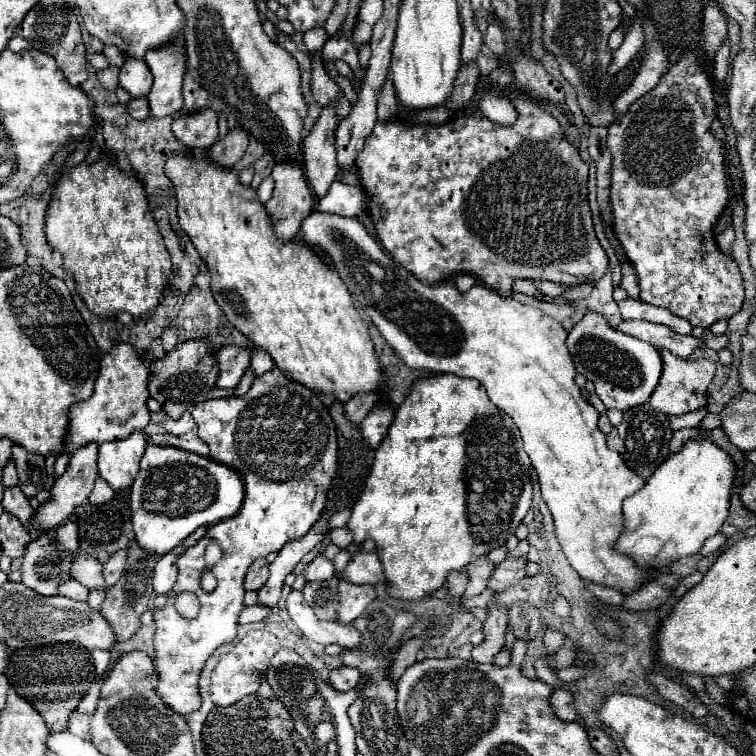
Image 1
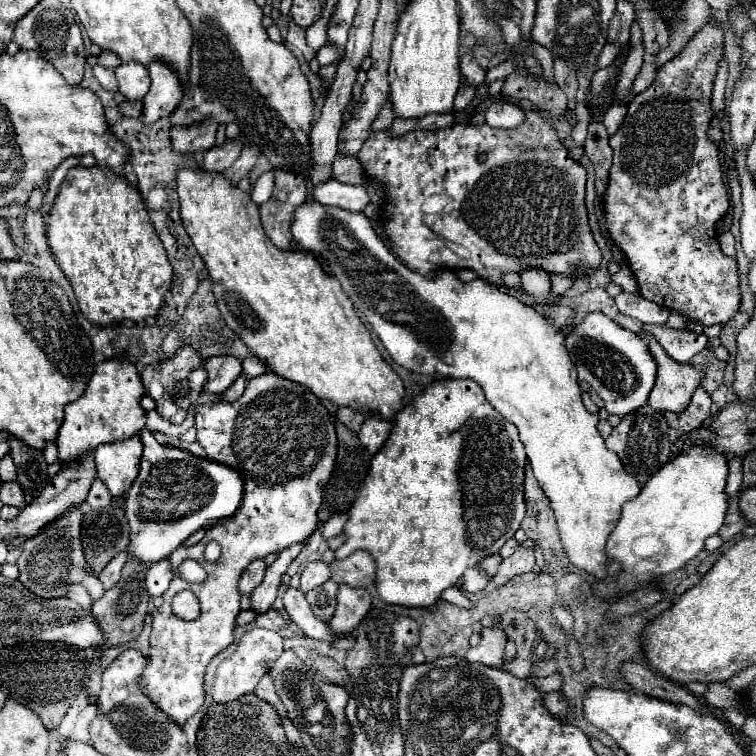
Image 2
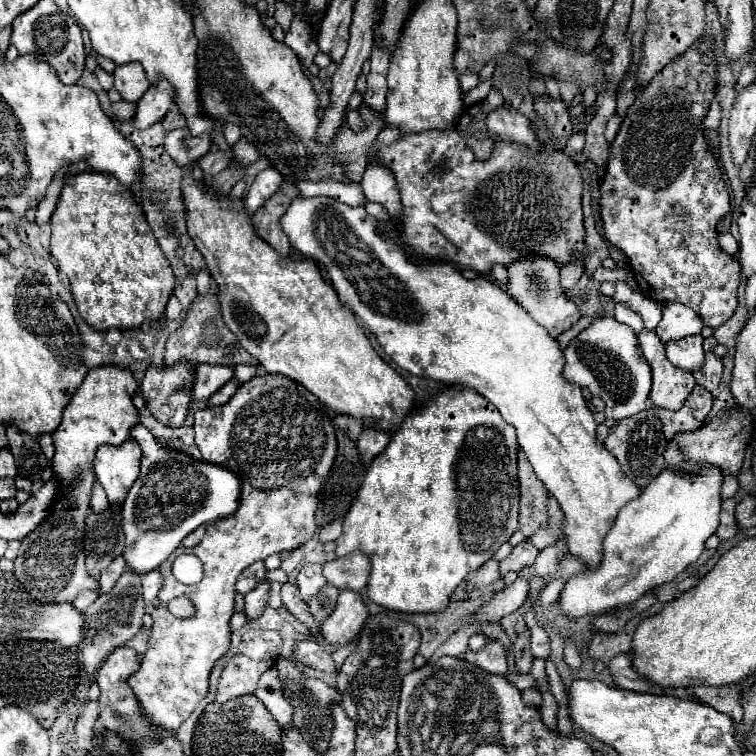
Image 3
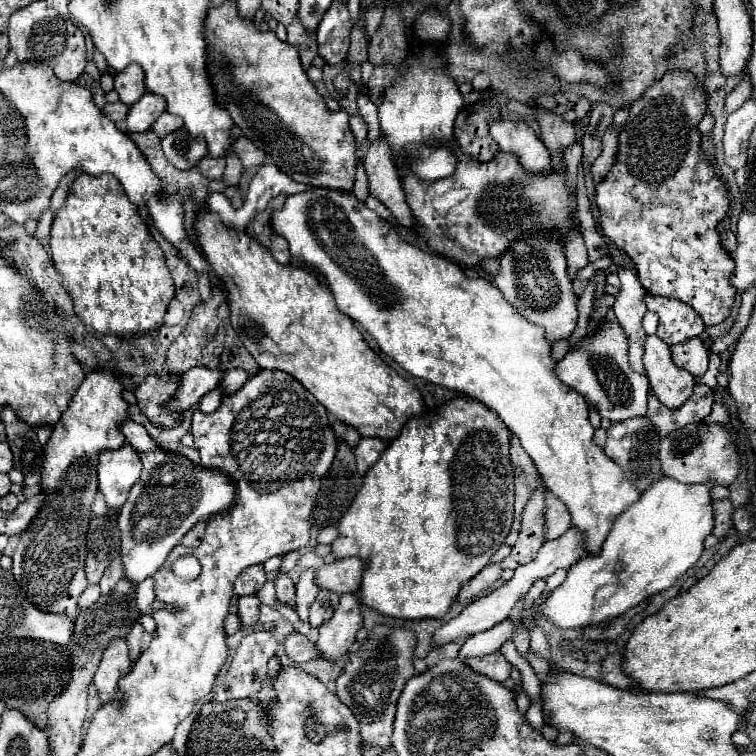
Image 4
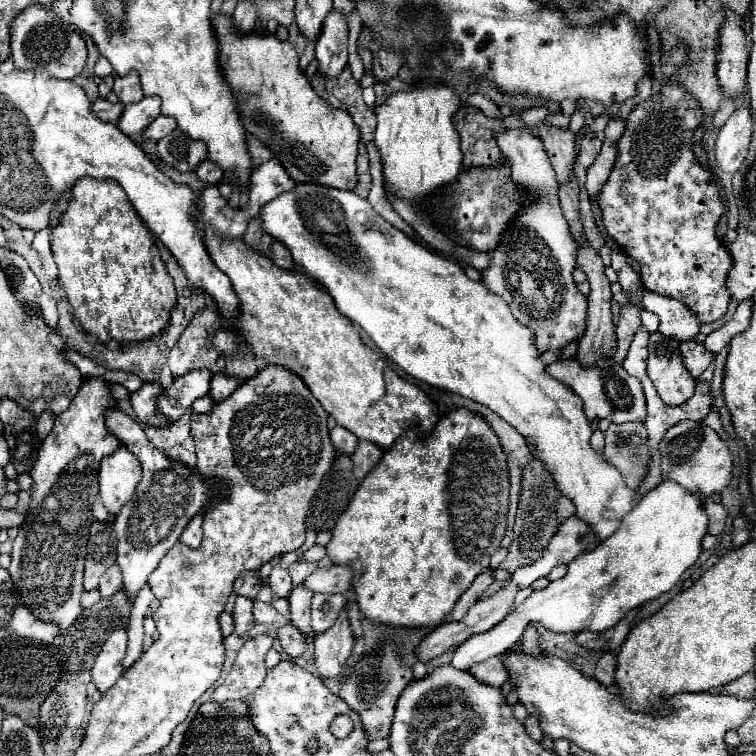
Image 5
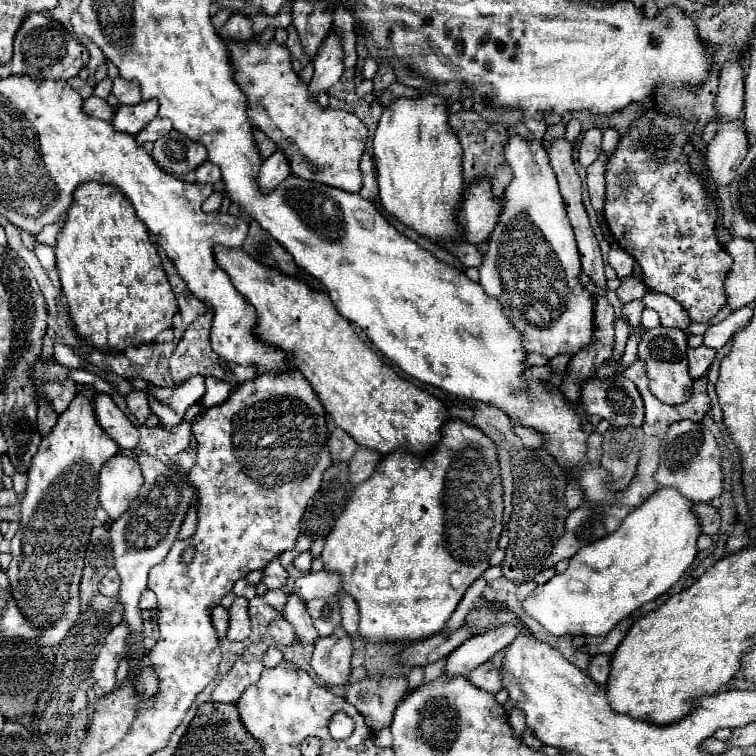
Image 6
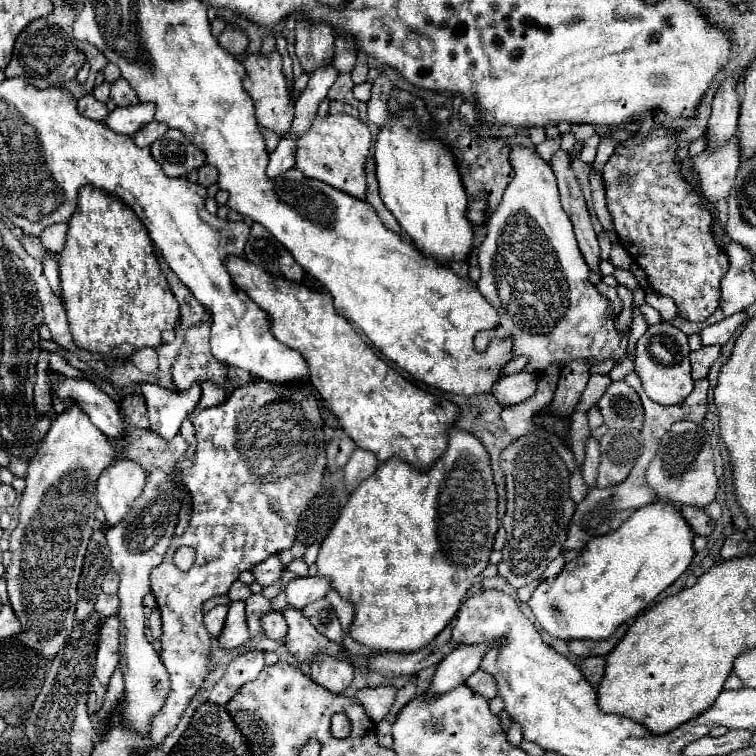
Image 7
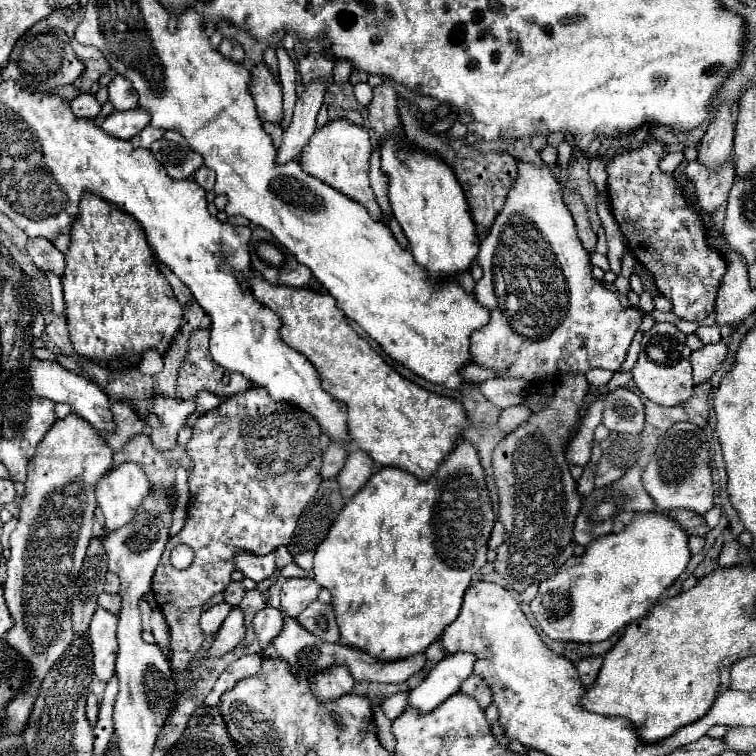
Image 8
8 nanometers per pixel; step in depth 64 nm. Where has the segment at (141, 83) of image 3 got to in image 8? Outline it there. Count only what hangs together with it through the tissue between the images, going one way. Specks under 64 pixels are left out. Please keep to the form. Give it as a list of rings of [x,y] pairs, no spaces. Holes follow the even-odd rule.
[[[116,76],[108,84],[108,94],[110,94],[110,102],[114,104],[114,110],[130,110],[138,106],[136,90],[130,86],[130,80],[122,76]]]

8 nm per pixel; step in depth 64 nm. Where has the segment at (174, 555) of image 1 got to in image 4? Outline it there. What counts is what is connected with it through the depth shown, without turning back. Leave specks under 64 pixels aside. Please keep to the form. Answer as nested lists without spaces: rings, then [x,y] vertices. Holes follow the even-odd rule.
[[[146,578],[144,582],[140,582],[138,584],[138,588],[136,588],[136,596],[138,596],[138,610],[144,614],[148,608],[150,608],[150,604],[154,602],[154,578]]]

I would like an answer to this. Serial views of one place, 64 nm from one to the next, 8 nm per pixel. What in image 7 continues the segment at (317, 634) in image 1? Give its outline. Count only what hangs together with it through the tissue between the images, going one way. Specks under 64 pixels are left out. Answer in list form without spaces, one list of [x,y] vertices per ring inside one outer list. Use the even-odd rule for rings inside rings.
[[[274,554],[274,558],[268,558],[266,562],[254,566],[252,572],[254,572],[254,578],[256,578],[258,584],[270,586],[270,584],[274,584],[274,582],[278,582],[278,580],[282,578],[284,566],[282,566],[282,562],[278,560],[278,556]]]

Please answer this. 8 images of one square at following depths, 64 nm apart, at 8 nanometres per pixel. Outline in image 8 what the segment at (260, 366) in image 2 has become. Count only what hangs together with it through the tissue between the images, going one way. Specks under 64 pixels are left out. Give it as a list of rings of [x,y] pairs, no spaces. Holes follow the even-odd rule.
[[[206,390],[198,392],[198,398],[196,398],[196,412],[190,414],[188,426],[194,426],[194,422],[202,416],[202,412],[208,412],[208,410],[216,408],[220,402],[222,402],[222,398],[216,396],[216,394],[212,394],[212,392],[206,392]]]

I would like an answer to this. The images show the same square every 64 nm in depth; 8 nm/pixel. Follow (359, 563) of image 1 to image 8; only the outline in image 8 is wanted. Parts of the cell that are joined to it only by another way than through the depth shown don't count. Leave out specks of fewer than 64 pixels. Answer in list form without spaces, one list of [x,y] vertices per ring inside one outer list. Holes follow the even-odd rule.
[[[288,578],[282,584],[282,614],[298,616],[320,594],[322,586],[312,578]]]

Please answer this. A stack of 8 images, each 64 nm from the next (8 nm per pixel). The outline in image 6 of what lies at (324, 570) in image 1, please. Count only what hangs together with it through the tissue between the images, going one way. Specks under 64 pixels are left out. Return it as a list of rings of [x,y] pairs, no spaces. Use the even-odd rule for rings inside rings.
[[[290,594],[286,608],[284,608],[284,618],[294,626],[298,634],[298,642],[302,644],[314,644],[318,638],[318,632],[312,626],[306,602],[298,594]]]

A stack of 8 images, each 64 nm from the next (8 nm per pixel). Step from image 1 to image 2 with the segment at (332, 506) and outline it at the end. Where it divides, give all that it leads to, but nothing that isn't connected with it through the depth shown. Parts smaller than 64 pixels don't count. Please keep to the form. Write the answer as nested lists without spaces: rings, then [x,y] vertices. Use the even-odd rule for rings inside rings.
[[[336,420],[336,432],[338,432],[338,458],[336,458],[336,468],[334,468],[334,474],[330,478],[330,482],[324,486],[324,502],[318,510],[318,518],[320,522],[326,522],[330,516],[334,514],[348,514],[352,502],[356,500],[358,496],[358,490],[362,488],[364,484],[364,478],[368,474],[368,468],[370,468],[370,460],[372,456],[364,450],[364,446],[360,444],[358,436]]]

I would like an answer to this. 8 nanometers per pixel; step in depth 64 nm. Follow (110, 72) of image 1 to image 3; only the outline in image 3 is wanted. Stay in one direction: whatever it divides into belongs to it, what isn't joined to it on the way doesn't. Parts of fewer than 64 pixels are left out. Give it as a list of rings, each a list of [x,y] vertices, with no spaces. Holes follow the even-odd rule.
[[[96,66],[96,70],[94,70],[94,74],[96,74],[96,78],[98,78],[98,82],[100,82],[100,86],[108,92],[112,86],[114,86],[114,76],[110,74],[110,72],[106,72],[106,70],[102,70],[100,66]]]

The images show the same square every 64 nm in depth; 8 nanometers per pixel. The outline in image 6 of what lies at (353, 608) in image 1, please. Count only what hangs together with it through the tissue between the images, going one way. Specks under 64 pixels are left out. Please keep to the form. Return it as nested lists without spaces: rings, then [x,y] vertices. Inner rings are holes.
[[[338,626],[332,636],[320,636],[310,660],[316,676],[324,684],[348,684],[352,650],[352,638],[342,626]]]

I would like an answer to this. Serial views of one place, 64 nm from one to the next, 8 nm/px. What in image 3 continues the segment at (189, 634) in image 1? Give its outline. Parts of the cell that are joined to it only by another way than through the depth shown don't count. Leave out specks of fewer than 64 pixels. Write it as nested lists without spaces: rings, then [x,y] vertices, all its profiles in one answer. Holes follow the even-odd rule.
[[[260,374],[260,376],[254,376],[252,380],[248,380],[246,384],[242,384],[242,390],[238,390],[238,394],[234,394],[234,398],[232,398],[228,404],[224,404],[224,406],[208,406],[208,408],[204,408],[204,410],[196,410],[196,412],[194,412],[194,430],[196,430],[196,446],[200,448],[202,458],[204,458],[206,462],[210,462],[210,464],[220,464],[220,466],[232,470],[232,472],[240,478],[240,482],[242,482],[242,496],[240,496],[240,506],[238,506],[238,510],[236,510],[232,516],[218,520],[218,522],[212,524],[210,528],[206,526],[206,534],[204,534],[204,538],[202,538],[202,542],[200,542],[198,546],[174,550],[174,554],[160,566],[160,570],[162,570],[162,574],[164,574],[164,588],[162,588],[160,594],[158,594],[160,606],[152,610],[154,626],[152,626],[152,634],[150,634],[150,644],[148,644],[148,650],[146,650],[142,662],[140,662],[140,670],[138,670],[134,676],[130,676],[128,684],[130,684],[130,688],[134,690],[136,698],[140,700],[140,704],[142,704],[142,708],[144,708],[144,714],[146,714],[154,724],[160,724],[160,726],[164,726],[164,728],[170,730],[170,732],[176,732],[178,726],[180,726],[180,724],[194,712],[194,708],[208,696],[208,676],[210,676],[210,670],[212,670],[214,662],[216,662],[220,656],[224,656],[224,654],[228,652],[228,648],[230,648],[230,618],[232,618],[232,614],[234,614],[234,594],[236,594],[234,584],[236,584],[238,574],[240,574],[246,566],[250,566],[252,562],[256,562],[256,560],[266,560],[270,554],[290,552],[290,550],[294,550],[294,548],[306,544],[306,542],[314,536],[314,532],[316,532],[316,528],[318,528],[316,522],[314,522],[314,512],[316,512],[316,506],[318,506],[318,492],[320,492],[322,482],[324,482],[324,478],[328,476],[328,472],[330,472],[330,468],[332,468],[332,464],[334,464],[334,458],[336,458],[336,432],[334,432],[334,426],[332,426],[332,422],[330,422],[330,416],[326,414],[324,404],[322,404],[312,392],[308,392],[302,384],[290,380],[290,378],[282,376],[282,374]],[[180,554],[194,554],[194,556],[198,556],[198,558],[202,560],[202,564],[204,564],[204,578],[202,578],[200,584],[196,584],[196,586],[182,586],[182,584],[172,576],[172,564],[174,564],[174,560],[176,560]],[[178,596],[188,596],[188,598],[196,604],[198,614],[196,614],[194,618],[180,620],[180,618],[174,618],[174,616],[168,612],[168,602],[170,602],[172,598],[178,598]]]

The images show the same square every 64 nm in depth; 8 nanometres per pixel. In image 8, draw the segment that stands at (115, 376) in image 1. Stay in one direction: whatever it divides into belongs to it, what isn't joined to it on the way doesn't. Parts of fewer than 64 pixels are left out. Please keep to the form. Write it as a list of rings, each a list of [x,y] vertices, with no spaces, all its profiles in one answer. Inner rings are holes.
[[[76,412],[68,414],[66,418],[58,418],[52,428],[46,432],[42,442],[36,448],[36,454],[32,458],[32,464],[28,464],[28,480],[26,480],[26,492],[20,502],[20,516],[16,530],[10,534],[10,550],[12,556],[8,560],[8,576],[4,582],[4,596],[6,604],[10,608],[10,614],[14,618],[14,628],[8,632],[6,642],[10,646],[16,646],[16,650],[34,666],[34,682],[26,686],[22,694],[16,694],[14,702],[8,706],[8,716],[4,720],[4,730],[22,734],[34,704],[34,698],[38,696],[40,682],[48,674],[48,670],[54,666],[54,662],[64,654],[64,650],[70,646],[74,632],[72,632],[72,600],[74,600],[74,588],[76,580],[82,568],[82,560],[86,556],[88,542],[92,538],[92,520],[96,510],[96,496],[94,486],[112,468],[112,450],[98,430],[94,430],[82,416]]]

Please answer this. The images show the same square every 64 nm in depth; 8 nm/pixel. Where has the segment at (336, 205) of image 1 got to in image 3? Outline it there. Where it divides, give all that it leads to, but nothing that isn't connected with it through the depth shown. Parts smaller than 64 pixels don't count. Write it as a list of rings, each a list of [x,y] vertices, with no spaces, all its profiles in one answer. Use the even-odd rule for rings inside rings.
[[[324,178],[320,182],[298,182],[296,186],[302,196],[330,196],[348,206],[366,204],[366,196],[364,196],[360,184],[354,184],[354,182],[346,184],[346,182],[338,182],[332,178]]]

